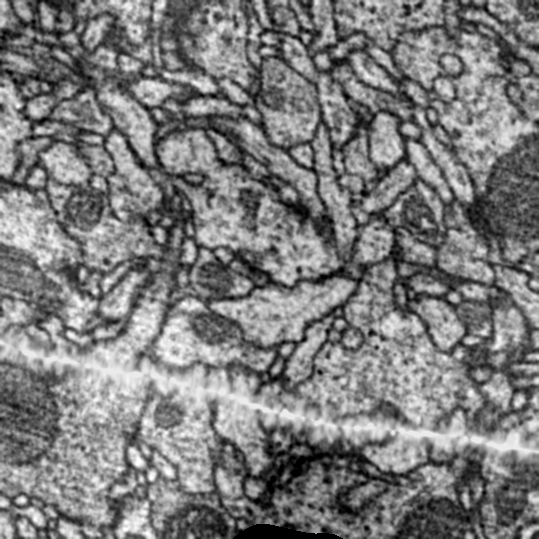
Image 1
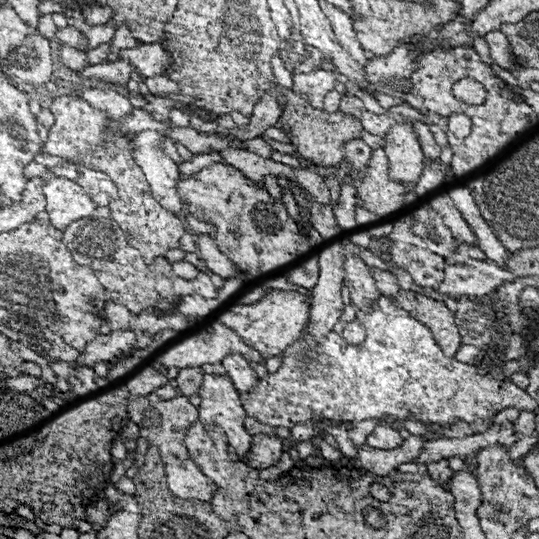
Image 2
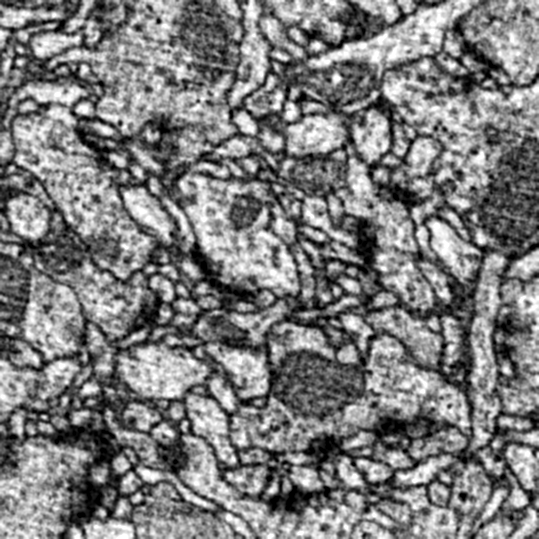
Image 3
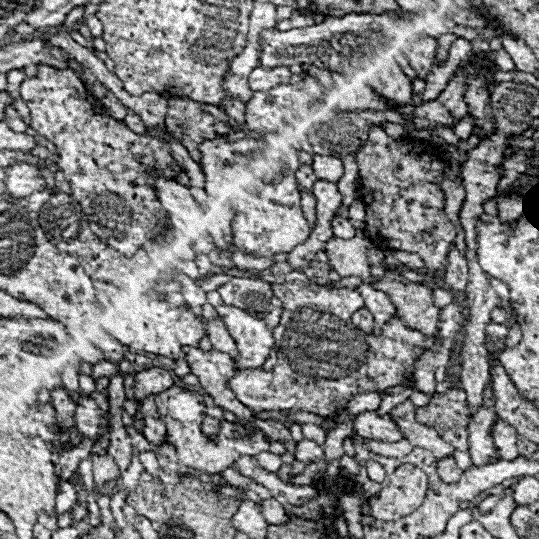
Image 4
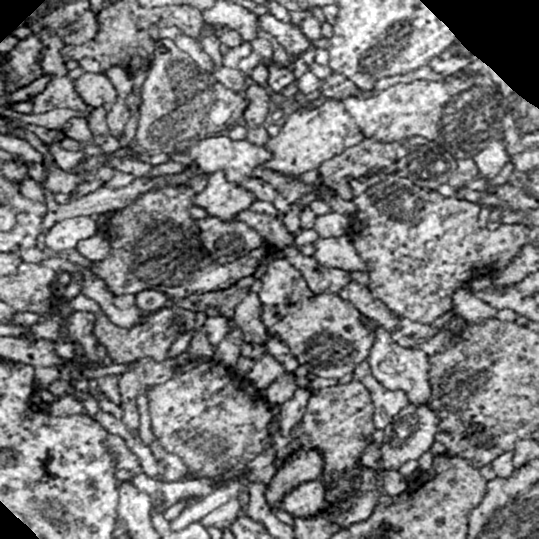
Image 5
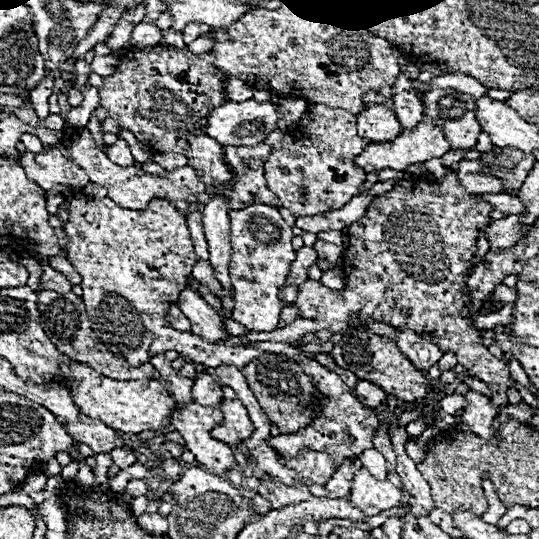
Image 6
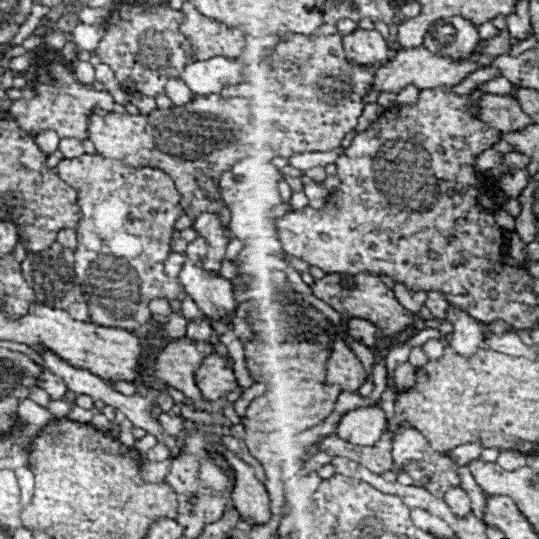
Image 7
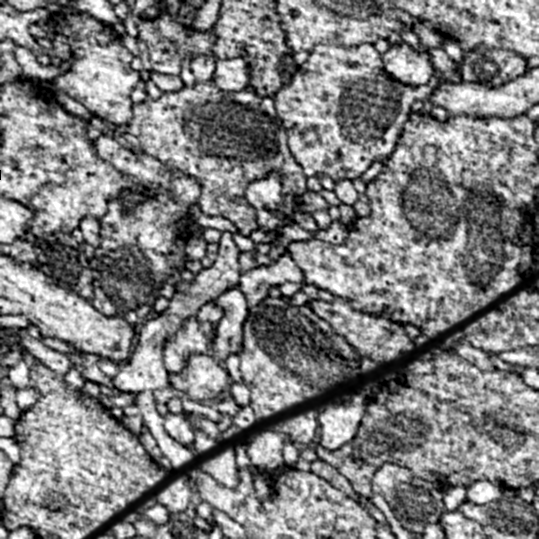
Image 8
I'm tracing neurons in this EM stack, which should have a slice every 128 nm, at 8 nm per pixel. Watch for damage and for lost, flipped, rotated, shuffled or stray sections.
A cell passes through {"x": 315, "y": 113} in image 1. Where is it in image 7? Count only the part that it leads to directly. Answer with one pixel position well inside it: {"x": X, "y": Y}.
{"x": 419, "y": 67}

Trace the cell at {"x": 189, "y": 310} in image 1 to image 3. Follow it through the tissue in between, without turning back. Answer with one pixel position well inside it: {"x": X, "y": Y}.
{"x": 153, "y": 370}

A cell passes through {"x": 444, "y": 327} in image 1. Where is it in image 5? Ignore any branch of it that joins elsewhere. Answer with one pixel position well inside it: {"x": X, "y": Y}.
{"x": 153, "y": 335}

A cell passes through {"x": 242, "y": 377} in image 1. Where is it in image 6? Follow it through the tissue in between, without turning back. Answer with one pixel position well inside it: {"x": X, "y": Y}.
{"x": 207, "y": 391}

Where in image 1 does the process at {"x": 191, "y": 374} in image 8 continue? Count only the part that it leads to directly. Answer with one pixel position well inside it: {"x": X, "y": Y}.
{"x": 272, "y": 315}

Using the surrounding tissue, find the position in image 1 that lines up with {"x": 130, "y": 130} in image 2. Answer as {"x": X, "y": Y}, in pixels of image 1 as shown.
{"x": 116, "y": 99}

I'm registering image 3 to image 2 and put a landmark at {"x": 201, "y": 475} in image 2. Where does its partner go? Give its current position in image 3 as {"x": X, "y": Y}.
{"x": 201, "y": 506}

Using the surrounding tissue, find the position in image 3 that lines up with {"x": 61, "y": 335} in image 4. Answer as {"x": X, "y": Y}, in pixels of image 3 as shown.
{"x": 54, "y": 370}

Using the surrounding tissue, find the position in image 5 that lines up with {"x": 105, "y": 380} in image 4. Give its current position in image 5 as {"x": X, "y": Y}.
{"x": 291, "y": 77}

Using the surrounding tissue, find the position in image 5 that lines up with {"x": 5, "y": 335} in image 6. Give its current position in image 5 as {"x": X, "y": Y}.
{"x": 458, "y": 103}

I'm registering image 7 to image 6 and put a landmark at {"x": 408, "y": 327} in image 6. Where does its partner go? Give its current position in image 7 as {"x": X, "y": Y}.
{"x": 399, "y": 261}

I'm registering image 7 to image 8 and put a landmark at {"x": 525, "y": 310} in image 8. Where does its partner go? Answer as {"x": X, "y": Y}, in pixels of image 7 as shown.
{"x": 524, "y": 281}

